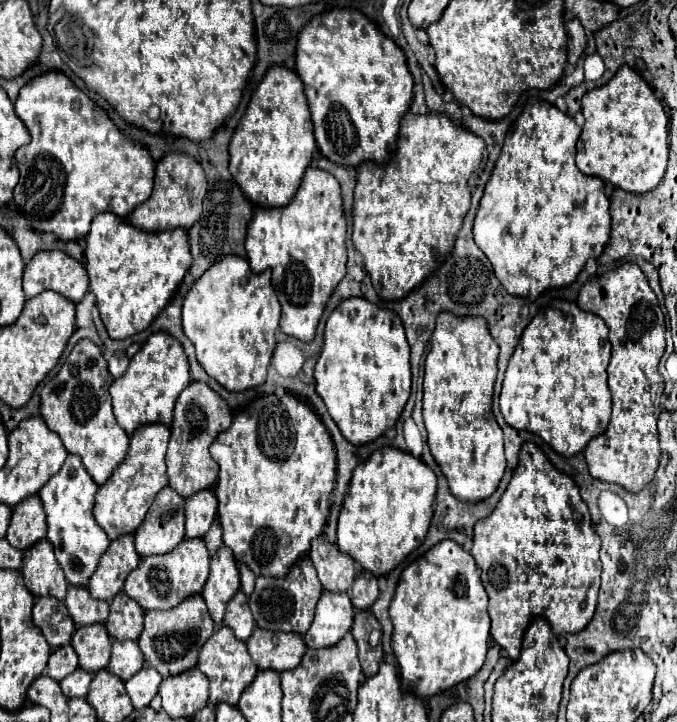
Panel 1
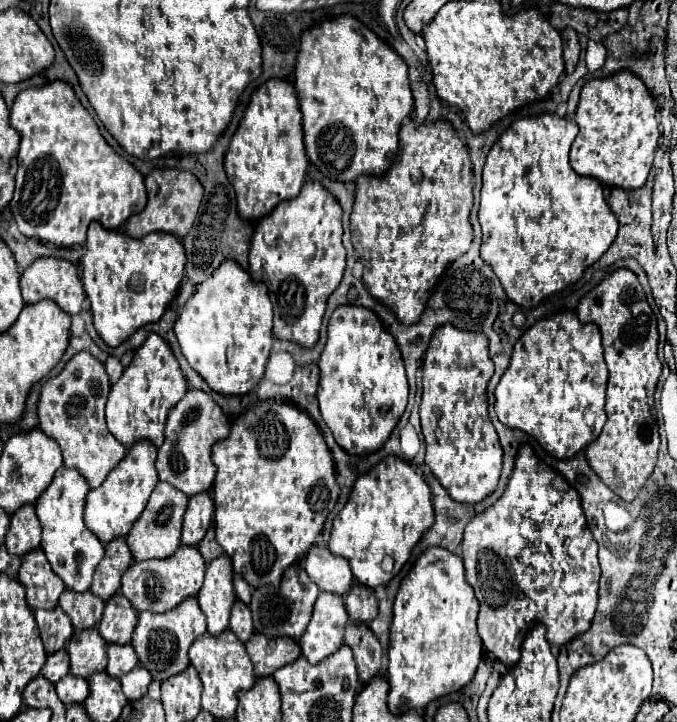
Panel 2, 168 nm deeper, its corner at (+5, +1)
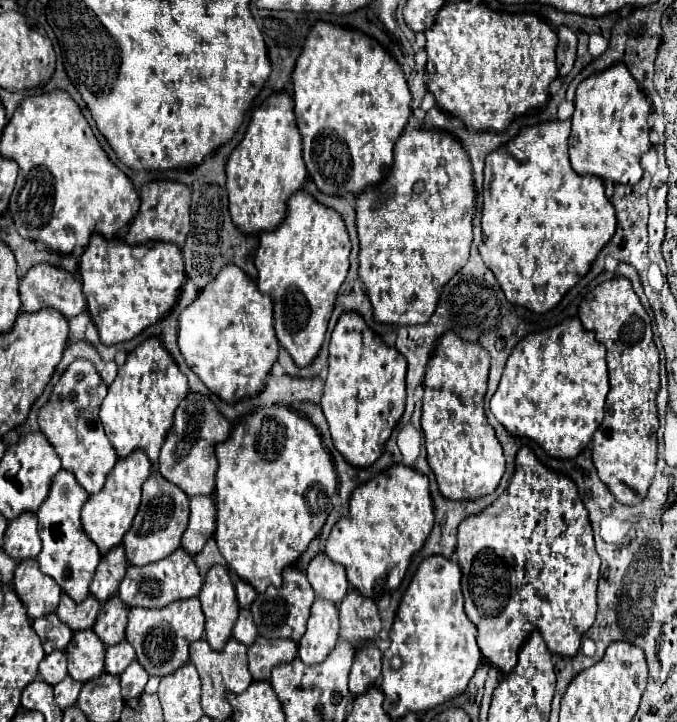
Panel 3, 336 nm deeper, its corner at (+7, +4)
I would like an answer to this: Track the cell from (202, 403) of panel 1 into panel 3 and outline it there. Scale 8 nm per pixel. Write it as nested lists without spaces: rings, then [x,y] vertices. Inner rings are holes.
[[[189,392],[177,412],[175,412],[175,424],[167,434],[167,440],[161,448],[159,456],[159,472],[179,486],[187,496],[197,496],[197,494],[213,494],[215,490],[215,470],[217,470],[217,458],[215,458],[215,446],[219,442],[225,442],[229,438],[231,424],[227,418],[215,408],[215,404],[203,396]]]

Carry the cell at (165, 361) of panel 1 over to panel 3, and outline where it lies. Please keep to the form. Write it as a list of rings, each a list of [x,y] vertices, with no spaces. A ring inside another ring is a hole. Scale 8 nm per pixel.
[[[157,338],[145,340],[137,346],[127,362],[119,368],[117,378],[109,386],[109,392],[99,408],[105,434],[111,440],[119,458],[127,458],[135,450],[143,450],[153,466],[159,462],[159,450],[173,426],[173,412],[187,396],[187,376],[179,370],[173,356],[163,348]]]

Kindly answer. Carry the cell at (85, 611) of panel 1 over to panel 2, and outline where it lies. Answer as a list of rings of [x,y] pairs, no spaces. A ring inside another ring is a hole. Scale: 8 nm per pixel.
[[[65,589],[59,599],[59,607],[67,613],[75,629],[89,629],[99,623],[105,603],[99,597],[95,597],[91,591],[77,593],[77,591]]]

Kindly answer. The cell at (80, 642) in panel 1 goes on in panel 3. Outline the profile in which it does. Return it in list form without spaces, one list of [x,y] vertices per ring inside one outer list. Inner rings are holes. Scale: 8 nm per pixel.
[[[93,630],[75,632],[67,644],[69,676],[77,682],[89,682],[105,672],[105,644]]]

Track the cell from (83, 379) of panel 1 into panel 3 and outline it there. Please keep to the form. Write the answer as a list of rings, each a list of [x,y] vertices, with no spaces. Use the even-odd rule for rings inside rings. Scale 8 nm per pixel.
[[[75,360],[55,384],[49,402],[39,412],[41,432],[59,454],[63,468],[71,472],[89,494],[103,488],[107,474],[117,462],[115,448],[99,426],[99,404],[103,402],[105,390],[107,388],[95,366],[89,360]]]

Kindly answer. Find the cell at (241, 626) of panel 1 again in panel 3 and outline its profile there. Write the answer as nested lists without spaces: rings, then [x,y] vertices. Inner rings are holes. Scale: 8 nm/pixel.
[[[247,608],[239,610],[239,618],[237,618],[235,626],[233,626],[233,638],[243,642],[245,646],[251,646],[255,642],[255,638],[257,638],[257,626],[255,626],[253,616],[251,616],[251,612]]]

